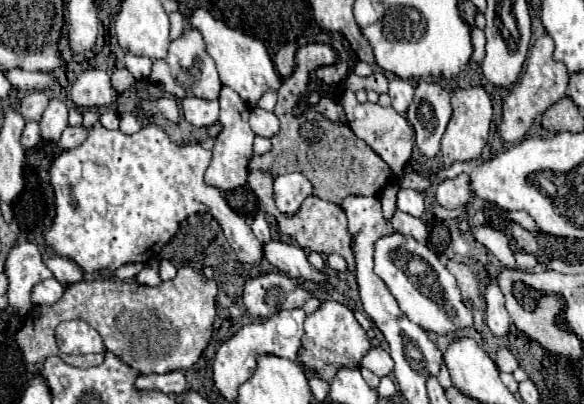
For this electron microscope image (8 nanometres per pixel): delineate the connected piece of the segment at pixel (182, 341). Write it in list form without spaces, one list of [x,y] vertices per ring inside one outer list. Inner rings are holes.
[[[180,267],[174,279],[162,281],[156,287],[146,287],[146,285],[132,285],[132,287],[136,289],[124,291],[122,285],[116,283],[114,279],[90,279],[76,285],[68,285],[62,299],[56,301],[54,305],[34,307],[34,311],[26,317],[24,327],[16,333],[16,345],[22,349],[28,361],[28,369],[34,369],[34,365],[38,365],[38,371],[40,371],[48,355],[60,355],[56,347],[54,331],[62,321],[70,321],[70,319],[82,319],[90,327],[94,327],[104,339],[106,351],[112,351],[114,355],[122,357],[122,361],[126,361],[128,365],[134,365],[140,373],[166,373],[170,369],[192,367],[200,359],[212,335],[212,323],[216,317],[216,295],[218,295],[216,281],[208,279],[198,269]]]

